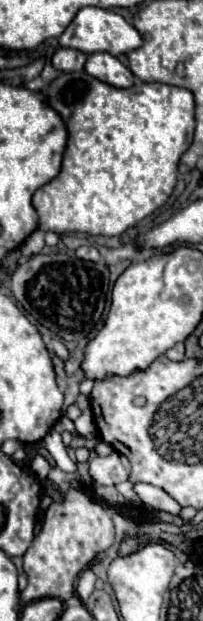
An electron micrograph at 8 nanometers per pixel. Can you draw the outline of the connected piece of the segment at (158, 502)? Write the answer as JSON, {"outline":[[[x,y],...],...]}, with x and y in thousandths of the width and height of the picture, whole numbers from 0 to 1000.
{"outline":[[[660,778],[660,794],[680,797],[680,804],[709,810],[709,813],[739,813],[778,823],[828,823],[828,826],[857,826],[877,829],[887,826],[887,813],[788,784],[759,784],[759,781],[729,781],[729,778]]]}

